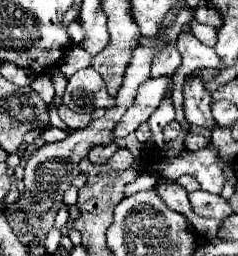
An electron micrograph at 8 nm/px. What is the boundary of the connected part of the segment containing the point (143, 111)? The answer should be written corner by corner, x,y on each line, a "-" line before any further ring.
158,77
158,79
148,79
146,83
140,85
134,103
128,107
122,121
116,125
114,139
136,131
144,121
148,121
148,117
154,113
154,109
160,105
164,97
164,91
168,87
166,83
168,83
166,77

